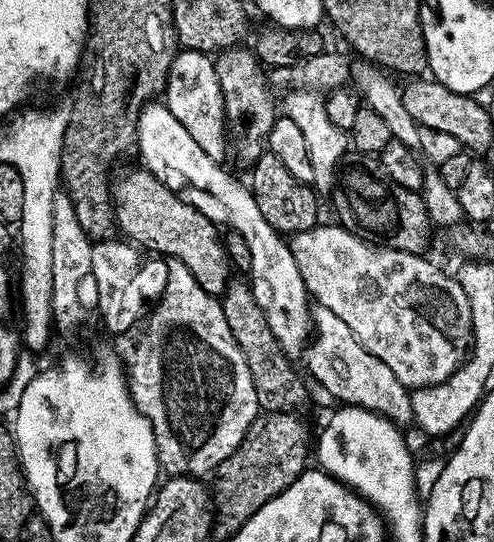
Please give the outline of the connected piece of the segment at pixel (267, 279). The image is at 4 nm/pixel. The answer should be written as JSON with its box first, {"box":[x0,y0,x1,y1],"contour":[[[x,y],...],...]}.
{"box":[136,103,314,358],"contour":[[[148,103],[140,110],[140,118],[136,124],[136,149],[142,160],[143,168],[149,169],[152,174],[170,191],[178,195],[190,207],[202,211],[206,219],[210,219],[217,227],[227,227],[238,231],[242,239],[246,239],[250,247],[250,267],[247,272],[250,274],[250,284],[254,291],[254,299],[258,299],[258,307],[262,307],[262,315],[266,315],[266,323],[270,323],[270,331],[274,331],[274,339],[282,347],[282,351],[288,357],[299,358],[306,349],[306,342],[311,338],[314,330],[312,328],[312,305],[308,296],[308,289],[304,285],[302,275],[298,271],[298,263],[292,254],[291,244],[275,229],[266,223],[262,211],[258,211],[258,203],[254,199],[251,188],[240,181],[235,181],[226,170],[220,166],[221,162],[215,157],[206,155],[198,143],[194,143],[194,138],[190,136],[190,131],[170,115],[168,106],[163,103]]]}

